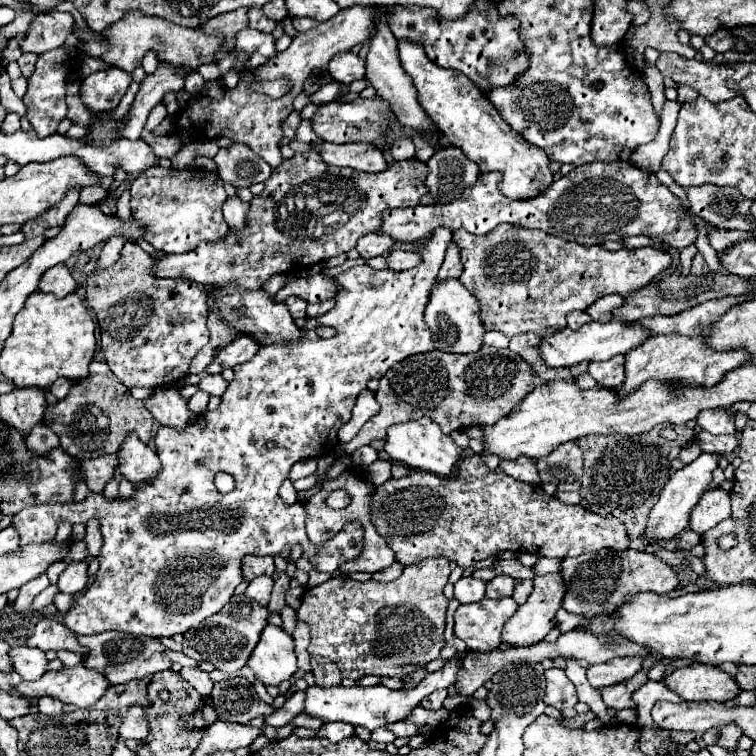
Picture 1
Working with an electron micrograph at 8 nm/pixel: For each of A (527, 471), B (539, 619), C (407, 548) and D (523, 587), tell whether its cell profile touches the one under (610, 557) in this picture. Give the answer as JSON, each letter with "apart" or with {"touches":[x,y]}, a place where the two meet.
{"A":"apart","B":{"touches":[564,587]},"C":{"touches":[596,550]},"D":"apart"}

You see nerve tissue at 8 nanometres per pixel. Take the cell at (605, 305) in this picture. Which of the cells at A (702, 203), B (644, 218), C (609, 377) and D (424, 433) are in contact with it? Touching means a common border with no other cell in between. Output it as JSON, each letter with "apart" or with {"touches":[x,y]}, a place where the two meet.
{"A":"apart","B":"apart","C":"apart","D":"apart"}

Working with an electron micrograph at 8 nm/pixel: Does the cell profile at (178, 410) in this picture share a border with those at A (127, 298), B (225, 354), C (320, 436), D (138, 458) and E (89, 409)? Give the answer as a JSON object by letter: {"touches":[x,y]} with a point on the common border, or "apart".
{"A":{"touches":[163,386]},"B":"apart","C":{"touches":[175,427]},"D":"apart","E":{"touches":[149,412]}}

